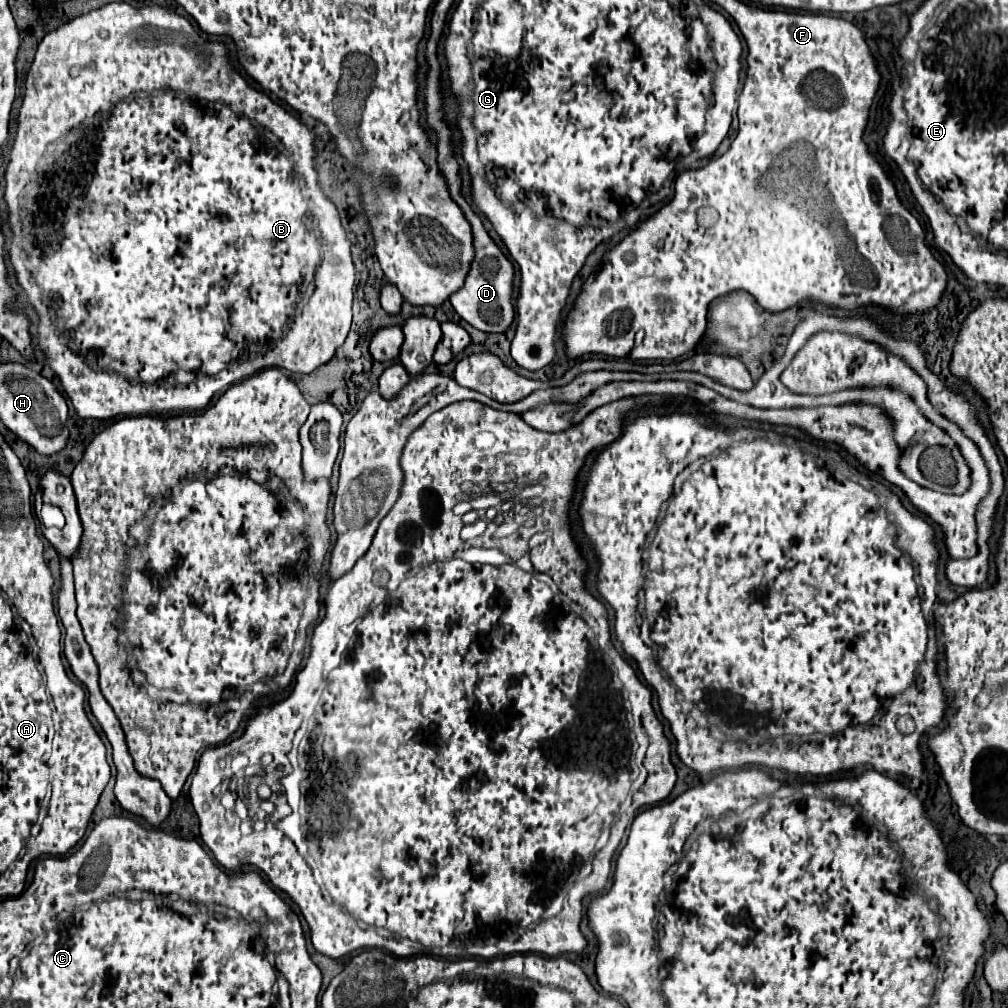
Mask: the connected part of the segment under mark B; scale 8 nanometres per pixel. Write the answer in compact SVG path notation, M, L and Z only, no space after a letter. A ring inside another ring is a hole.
M107 3L99 9L93 9L85 15L79 15L59 25L57 29L53 29L43 37L25 79L25 95L17 117L17 135L5 169L5 203L13 233L13 241L7 253L11 267L15 271L17 285L23 289L25 299L35 309L35 315L39 319L37 345L43 351L47 365L59 377L63 391L71 399L75 413L81 419L111 419L117 415L159 417L169 413L201 411L203 407L207 407L213 395L225 392L233 384L255 375L261 369L278 367L293 373L311 373L317 367L325 365L335 355L335 351L343 345L352 323L355 267L351 259L351 243L347 239L345 229L341 227L337 207L327 199L317 181L315 159L317 159L315 133L309 131L291 113L287 113L281 105L271 101L263 91L257 91L241 77L241 73L229 59L227 43L203 39L203 35L199 35L199 31L175 11L169 11L159 5L133 7L129 3ZM125 97L129 97L129 103L115 105L119 99ZM201 99L223 101L227 105L205 105L205 101ZM289 159L295 165L301 185L297 185L297 177L293 177L293 165L289 165ZM49 193L67 197L67 201L65 197L61 197L61 209L57 209L57 201L49 201ZM319 271L323 275L323 293L321 289L317 289ZM47 295L57 295L63 301L61 311L61 319L65 319L63 327L59 325L59 319L51 321Z

